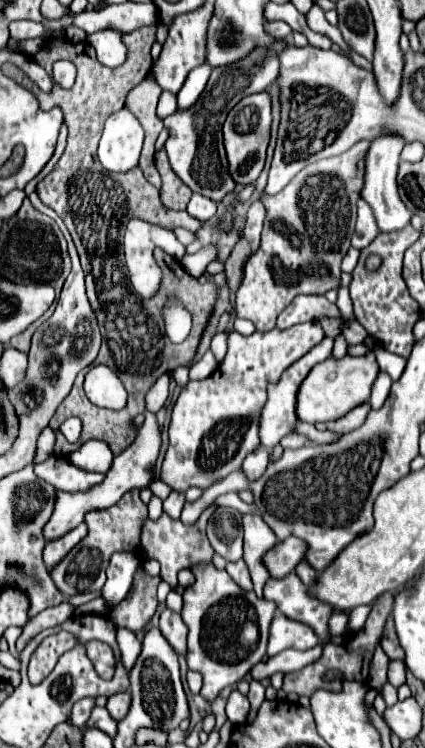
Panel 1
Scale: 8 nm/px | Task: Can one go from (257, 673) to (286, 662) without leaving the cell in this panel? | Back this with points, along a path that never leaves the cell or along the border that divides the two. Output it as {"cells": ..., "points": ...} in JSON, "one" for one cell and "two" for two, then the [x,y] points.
{"cells":"one","points":[[272,667]]}

